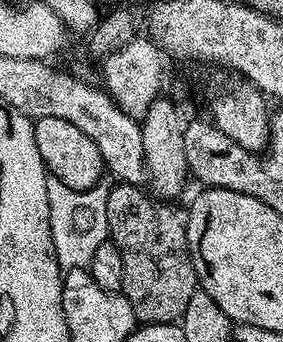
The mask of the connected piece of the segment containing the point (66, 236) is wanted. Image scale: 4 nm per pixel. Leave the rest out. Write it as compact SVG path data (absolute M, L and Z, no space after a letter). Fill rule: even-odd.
M49 178L48 204L50 205L50 233L54 237L54 253L64 271L72 271L76 267L87 269L90 257L109 238L108 218L106 217L106 197L109 184L101 181L95 183L88 192L75 191L62 181Z

